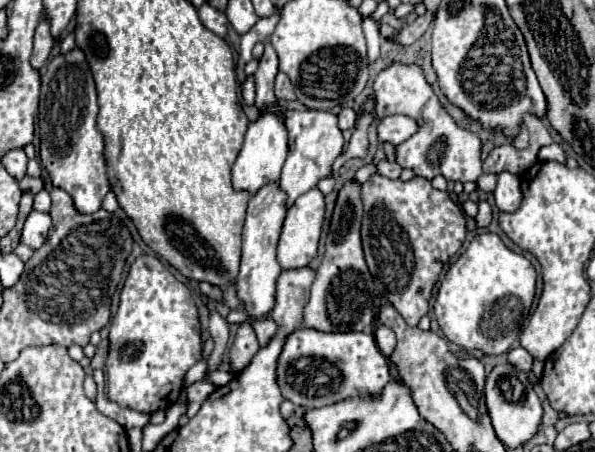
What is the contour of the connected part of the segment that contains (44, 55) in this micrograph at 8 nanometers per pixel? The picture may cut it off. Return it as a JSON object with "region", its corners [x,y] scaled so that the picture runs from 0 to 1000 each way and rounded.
{"region":[[[71,38],[67,55],[61,64],[61,77],[57,77],[57,117],[50,126],[50,139],[57,144],[57,153],[67,153],[77,139],[87,104],[91,104],[91,86],[84,77],[81,46],[77,46],[77,38]]]}

